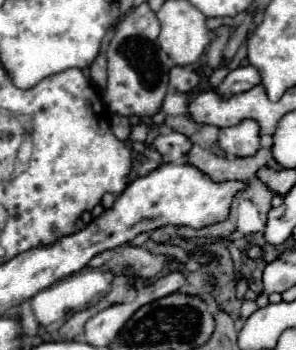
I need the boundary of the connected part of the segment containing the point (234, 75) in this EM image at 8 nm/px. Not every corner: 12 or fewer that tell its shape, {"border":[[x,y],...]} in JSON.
{"border":[[257,68],[231,70],[215,88],[223,98],[259,84]]}

